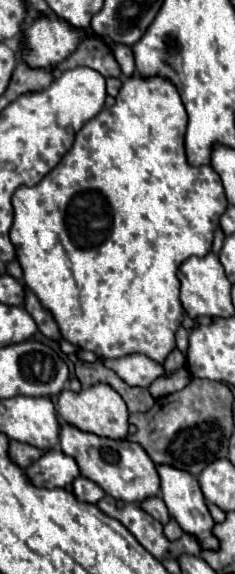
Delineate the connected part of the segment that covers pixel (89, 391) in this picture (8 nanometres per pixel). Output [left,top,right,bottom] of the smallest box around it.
[57,384,129,438]

